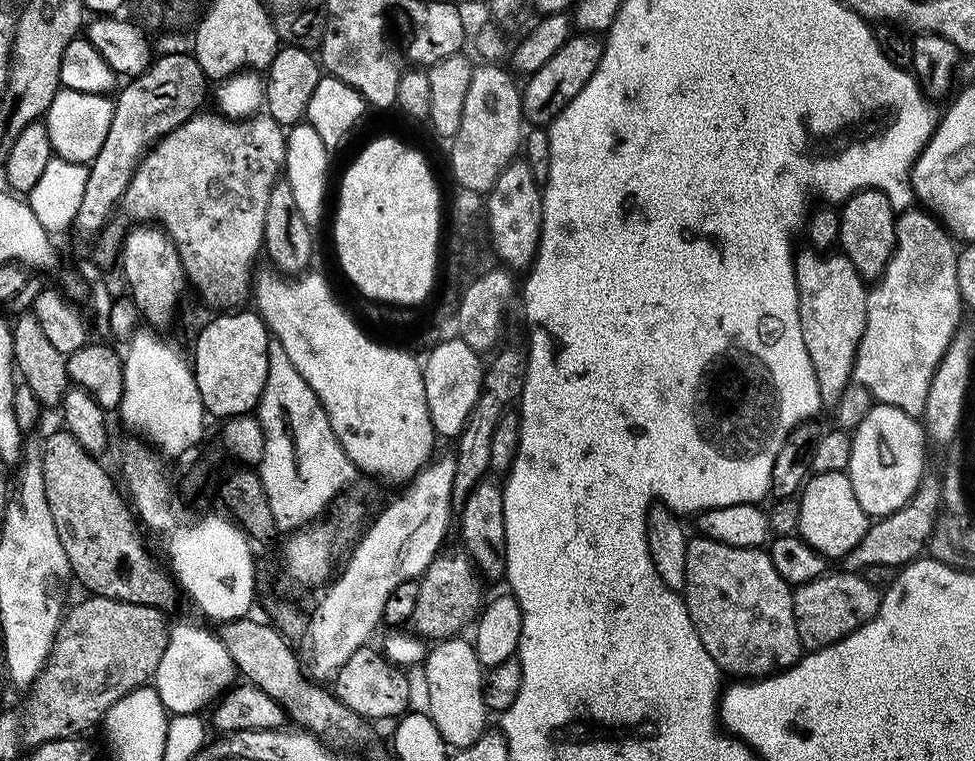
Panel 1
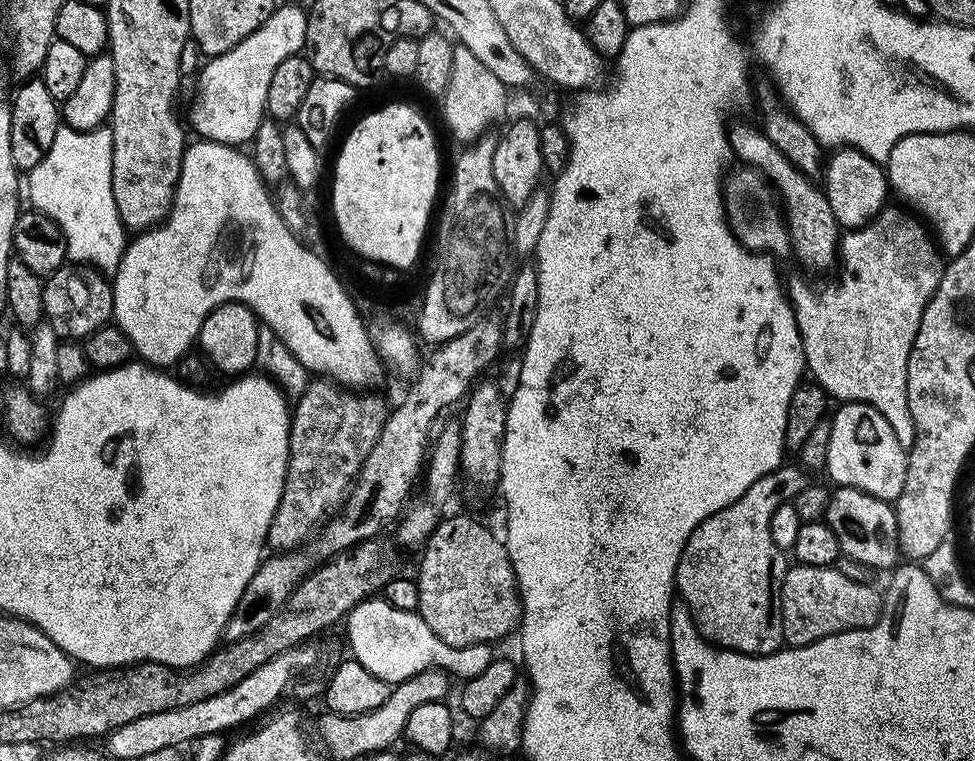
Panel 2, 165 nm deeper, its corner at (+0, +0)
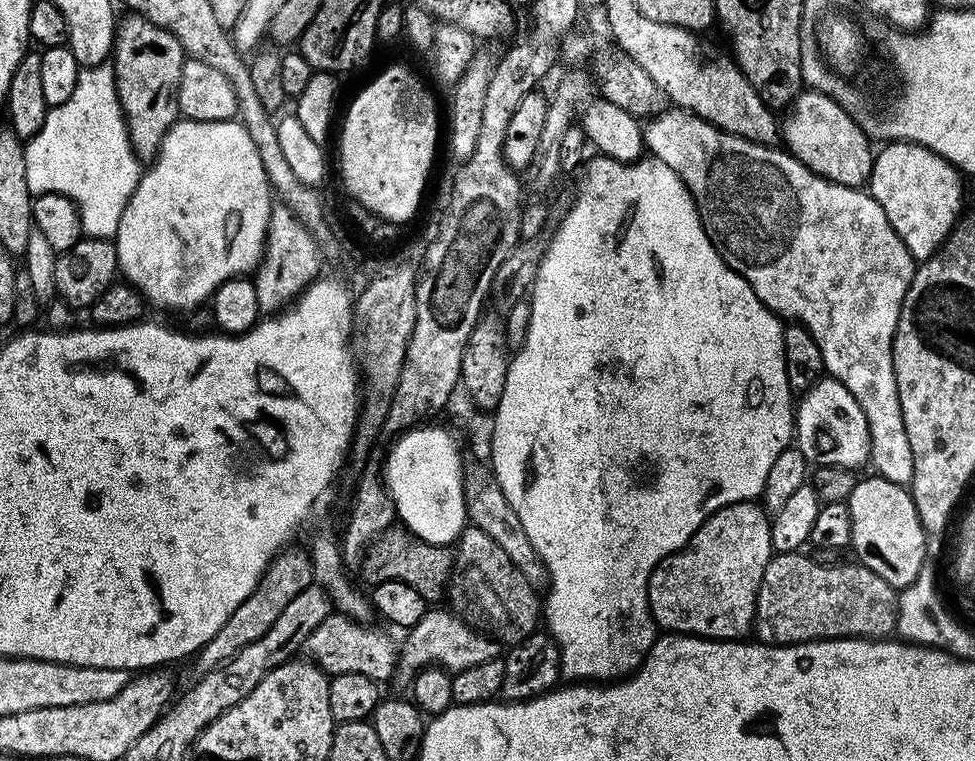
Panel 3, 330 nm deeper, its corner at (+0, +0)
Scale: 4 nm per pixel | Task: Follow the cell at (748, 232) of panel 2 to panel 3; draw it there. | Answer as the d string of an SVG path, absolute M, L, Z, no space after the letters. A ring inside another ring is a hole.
M675 106L669 107L669 109L669 112L659 113L657 111L647 121L649 124L643 125L645 149L655 159L666 162L670 166L670 170L674 170L674 174L678 174L678 178L682 178L682 182L694 198L700 221L710 238L710 242L718 250L721 258L752 287L754 294L758 294L760 301L771 312L775 312L781 321L798 323L806 330L810 330L810 334L814 334L814 342L818 342L818 350L822 350L824 372L831 379L842 382L842 386L846 386L846 390L850 390L850 394L854 394L858 406L862 406L862 412L866 414L872 438L870 464L871 467L876 467L873 468L875 475L886 478L895 484L911 485L914 478L914 454L910 454L910 438L906 438L906 426L902 422L902 406L898 394L892 347L896 338L896 327L900 321L900 311L904 306L904 299L910 290L912 280L916 276L918 261L912 257L910 250L902 242L902 238L898 236L894 226L890 224L886 210L882 210L882 206L878 206L871 191L847 188L841 184L830 182L826 178L814 174L814 170L810 170L797 156L792 155L783 147L750 142L734 132L724 132L712 124L707 124L702 118L692 115L690 112Z

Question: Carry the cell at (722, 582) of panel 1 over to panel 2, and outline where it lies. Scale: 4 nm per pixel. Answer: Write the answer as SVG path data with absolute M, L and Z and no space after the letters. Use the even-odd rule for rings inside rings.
M781 463L779 468L770 470L770 474L762 474L762 478L758 478L742 498L718 510L718 514L710 514L710 518L690 534L682 550L682 558L678 558L675 591L692 611L696 631L718 648L747 656L769 656L785 647L780 591L790 560L785 549L779 548L770 534L770 518L774 518L774 510L778 510L778 506L795 501L797 494L810 483L809 473L799 463L788 463Z

